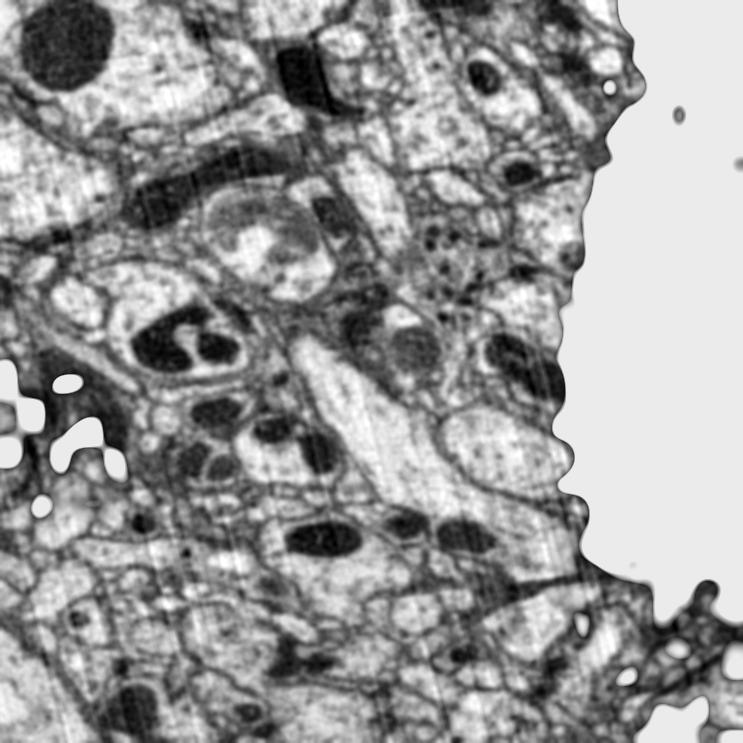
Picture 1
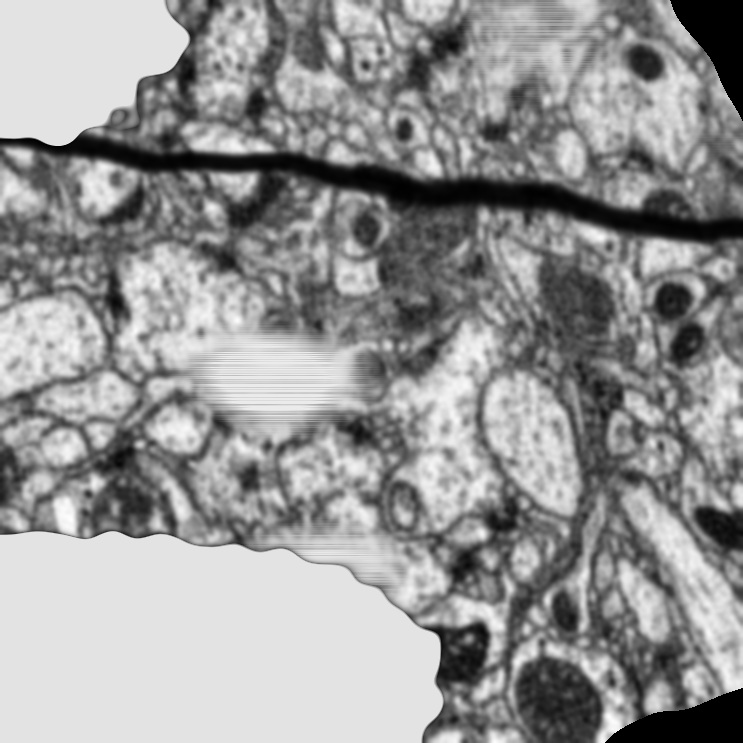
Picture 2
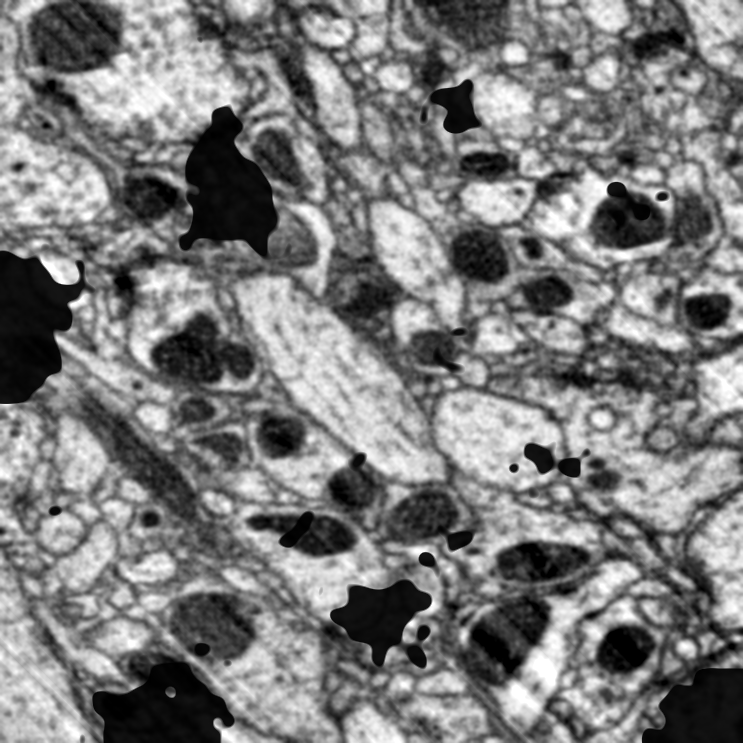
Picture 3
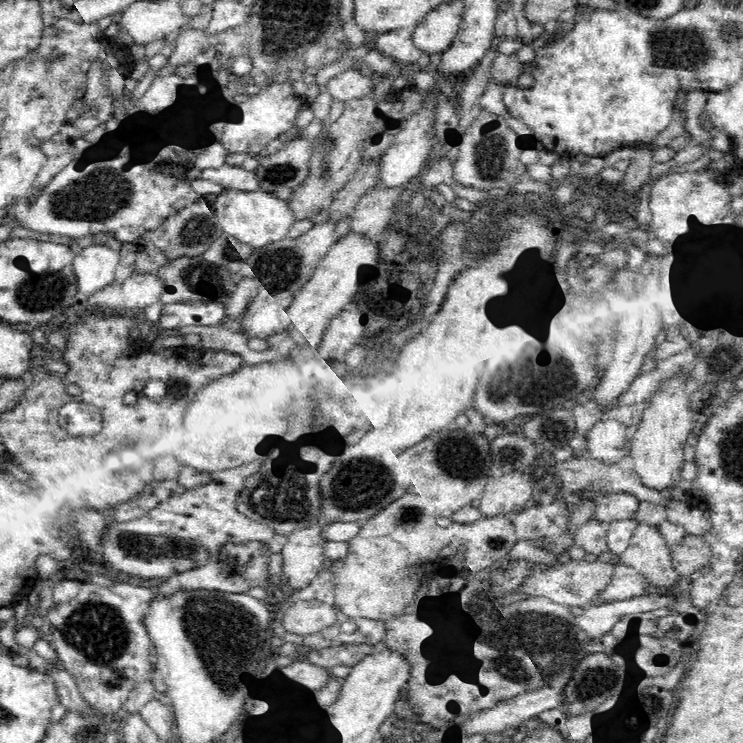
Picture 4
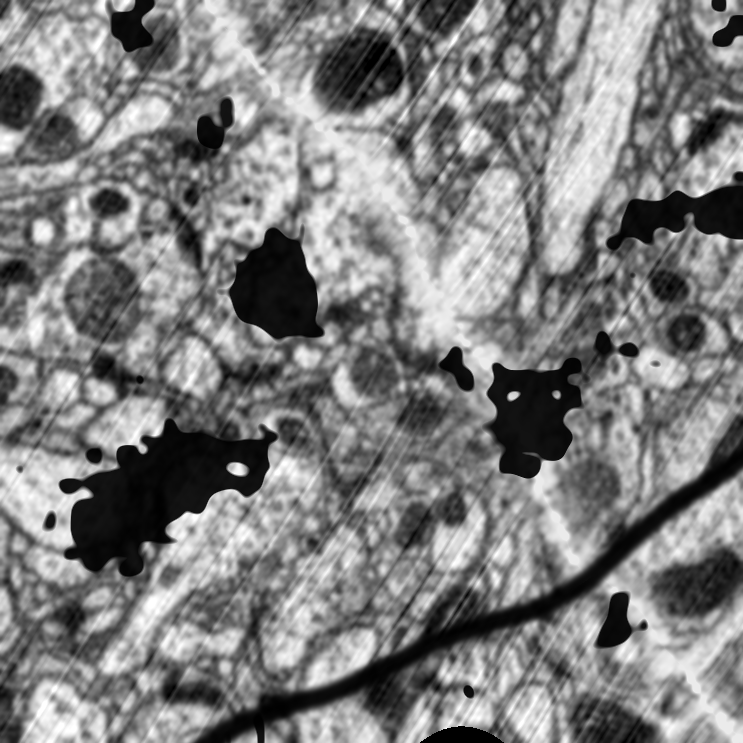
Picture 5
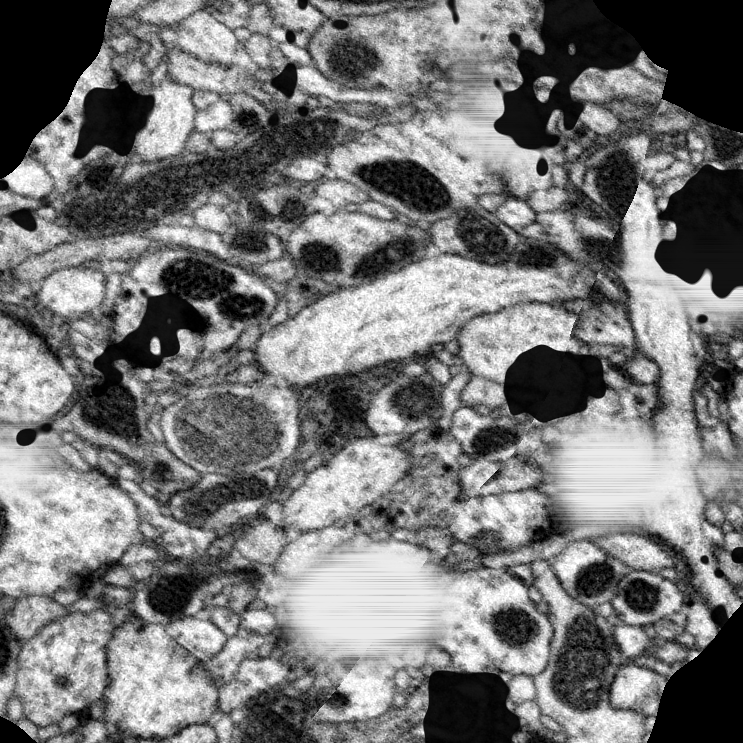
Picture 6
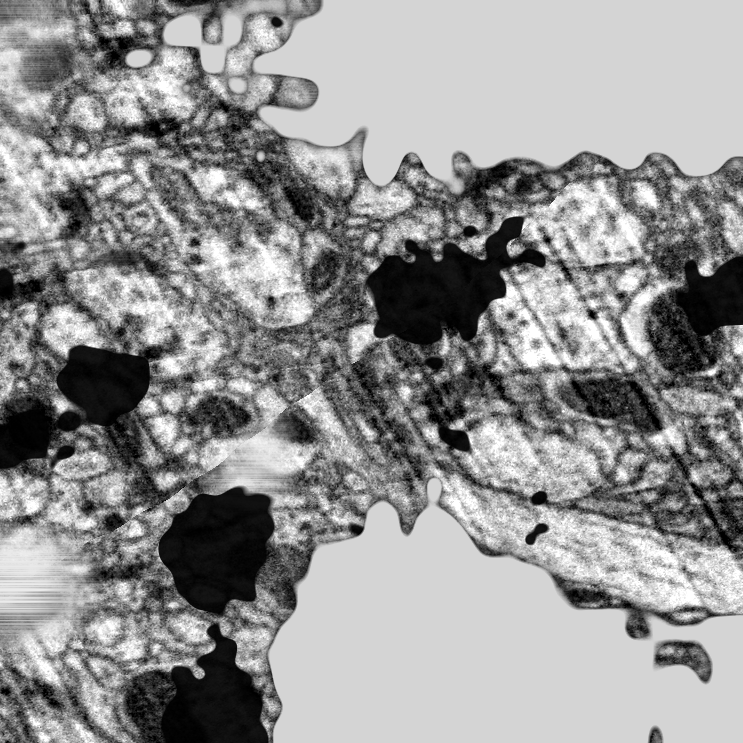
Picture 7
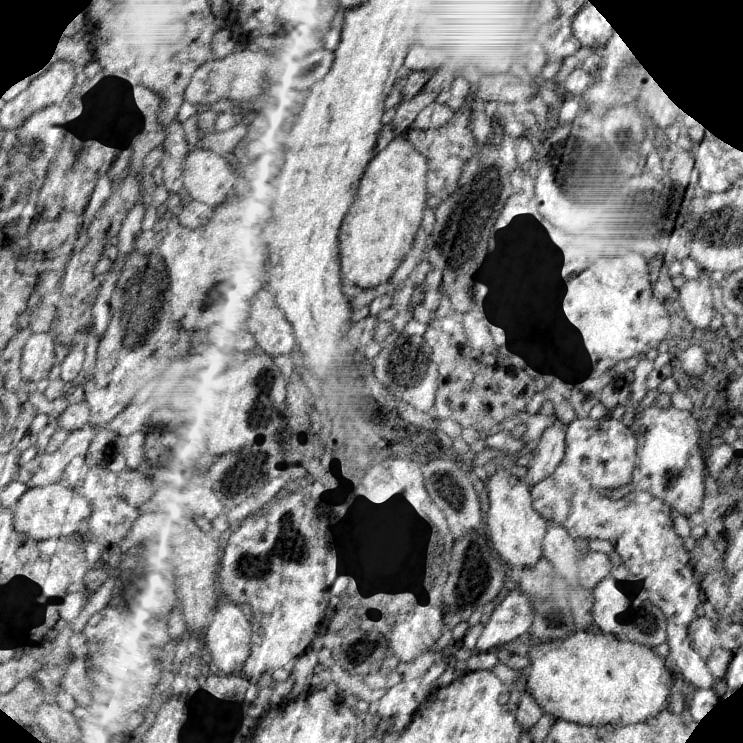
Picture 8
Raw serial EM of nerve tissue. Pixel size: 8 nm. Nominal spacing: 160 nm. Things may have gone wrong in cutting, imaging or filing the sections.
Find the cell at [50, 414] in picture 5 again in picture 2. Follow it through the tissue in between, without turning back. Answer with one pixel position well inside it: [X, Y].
[27, 431]

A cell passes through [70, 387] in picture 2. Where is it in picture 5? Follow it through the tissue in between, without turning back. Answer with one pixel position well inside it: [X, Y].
[123, 432]

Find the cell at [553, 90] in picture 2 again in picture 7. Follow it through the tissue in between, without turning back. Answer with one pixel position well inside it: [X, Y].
[135, 645]

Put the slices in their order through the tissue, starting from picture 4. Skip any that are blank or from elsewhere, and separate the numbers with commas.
4, 3, 6, 1, 8, 7, 5, 2

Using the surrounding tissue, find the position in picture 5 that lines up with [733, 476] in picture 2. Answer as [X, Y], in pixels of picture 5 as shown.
[680, 153]

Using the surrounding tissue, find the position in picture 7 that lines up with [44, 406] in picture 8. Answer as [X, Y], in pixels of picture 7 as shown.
[146, 589]

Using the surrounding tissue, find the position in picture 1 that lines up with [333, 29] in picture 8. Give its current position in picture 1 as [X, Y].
[623, 618]

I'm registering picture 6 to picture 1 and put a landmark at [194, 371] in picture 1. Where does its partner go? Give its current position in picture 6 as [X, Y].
[221, 275]

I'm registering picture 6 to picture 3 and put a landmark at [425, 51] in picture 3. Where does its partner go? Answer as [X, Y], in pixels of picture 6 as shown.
[283, 664]

